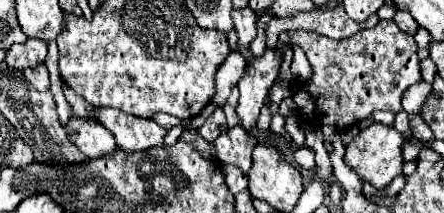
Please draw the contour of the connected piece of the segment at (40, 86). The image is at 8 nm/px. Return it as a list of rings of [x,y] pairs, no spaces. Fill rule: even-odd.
[[[41,64],[37,68],[31,68],[31,70],[25,70],[23,76],[37,90],[47,90],[49,88],[49,72],[47,72],[47,66],[45,64]]]

